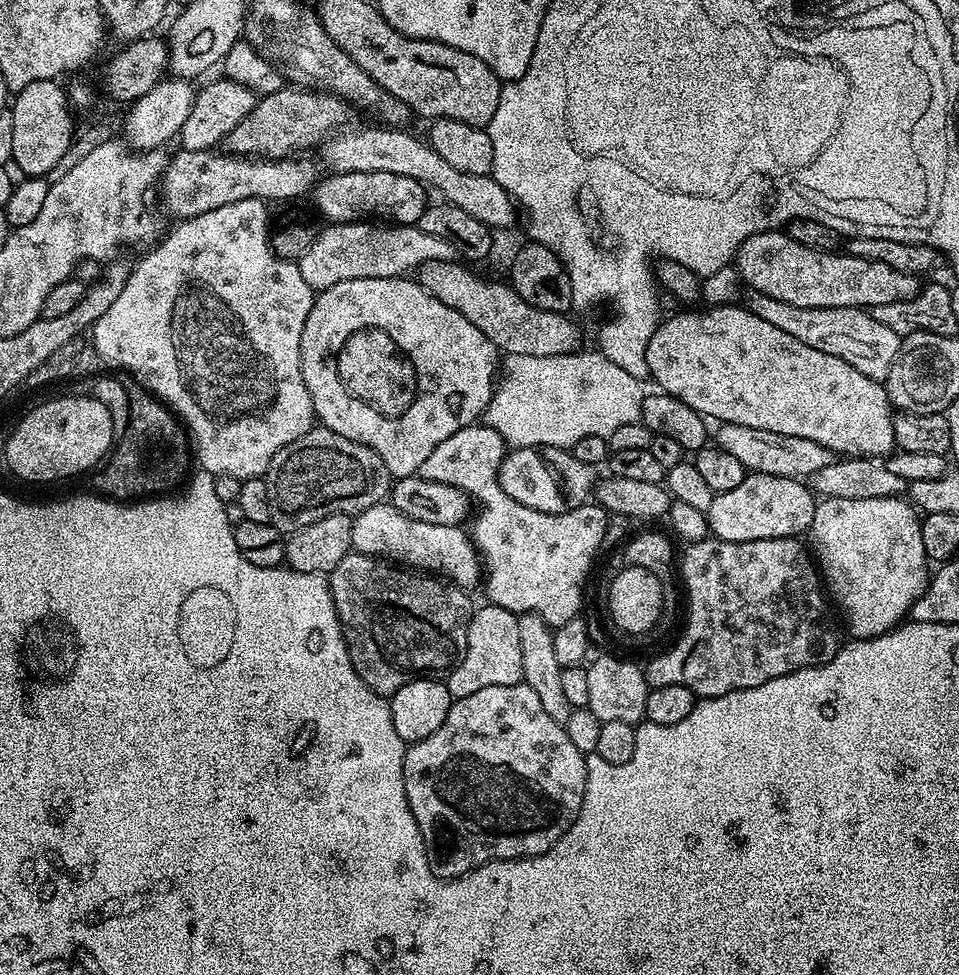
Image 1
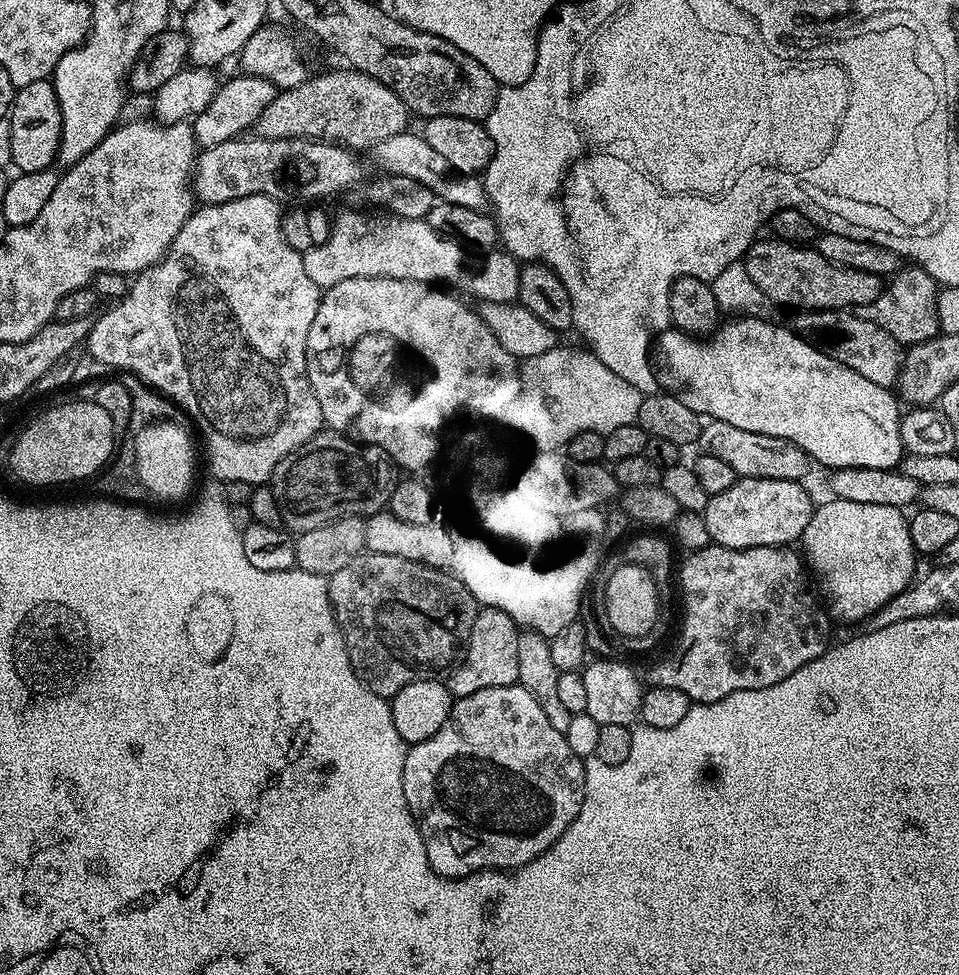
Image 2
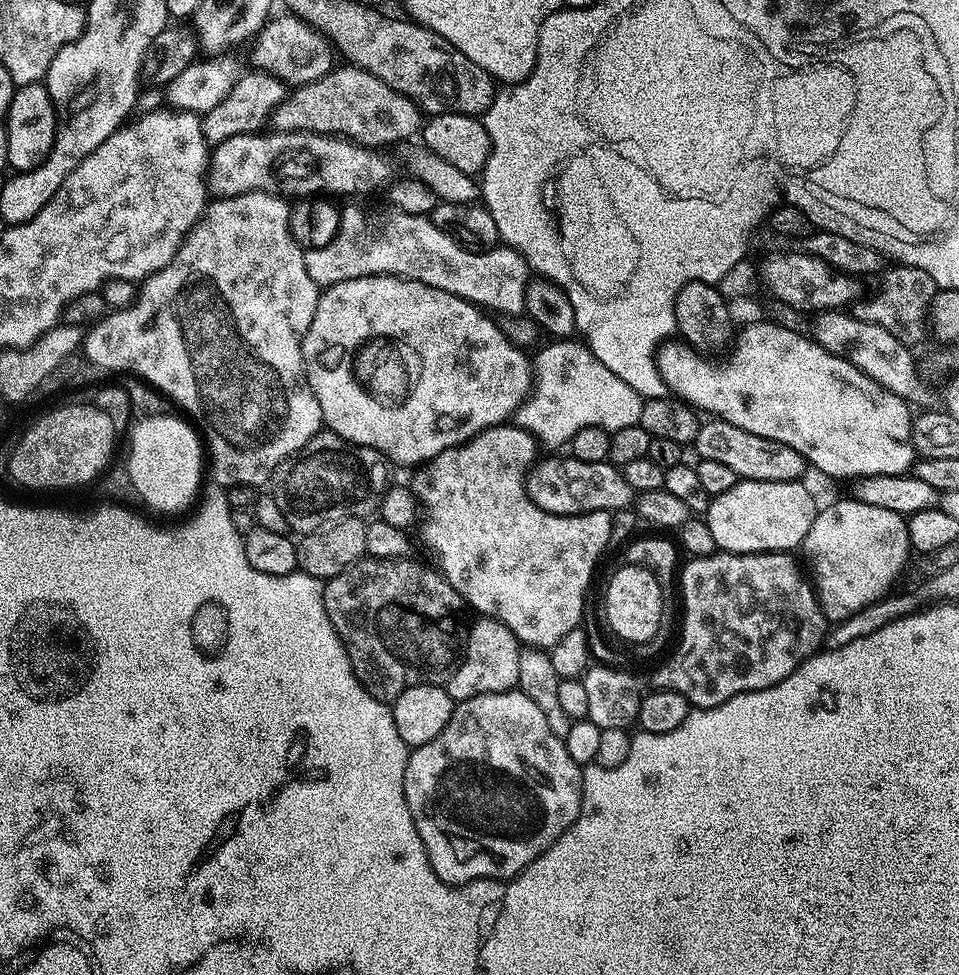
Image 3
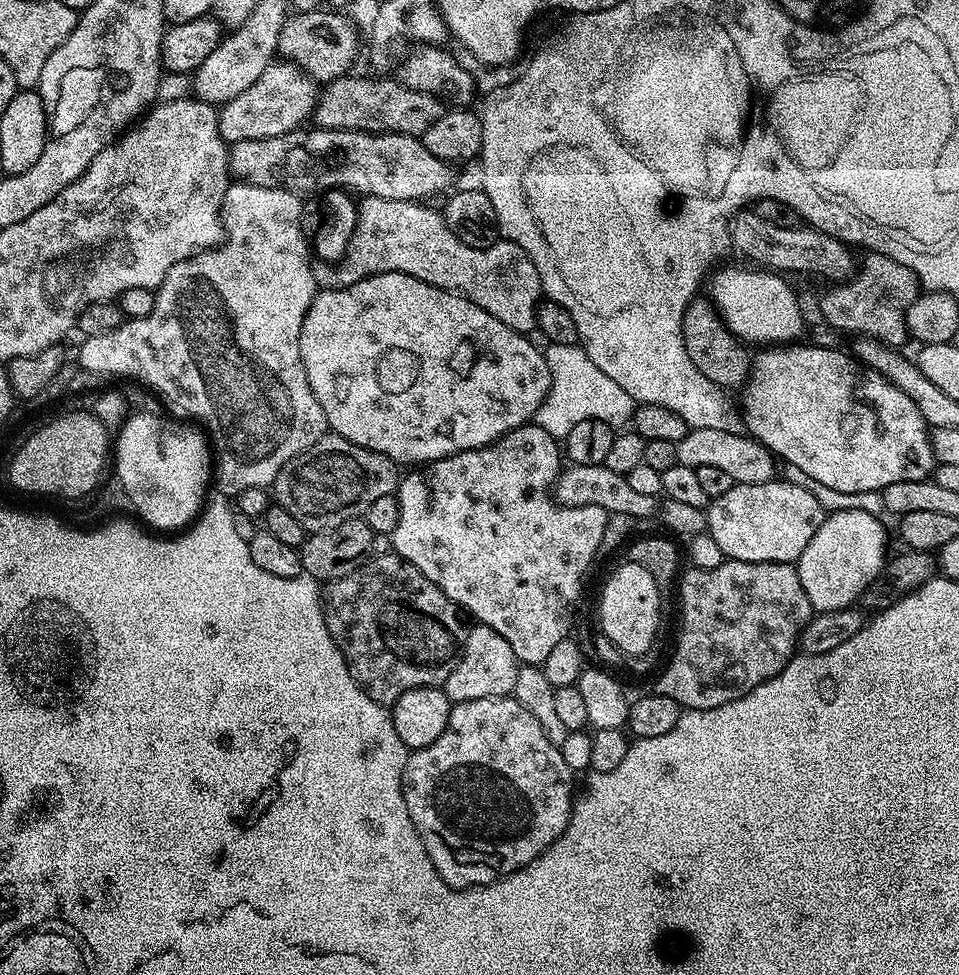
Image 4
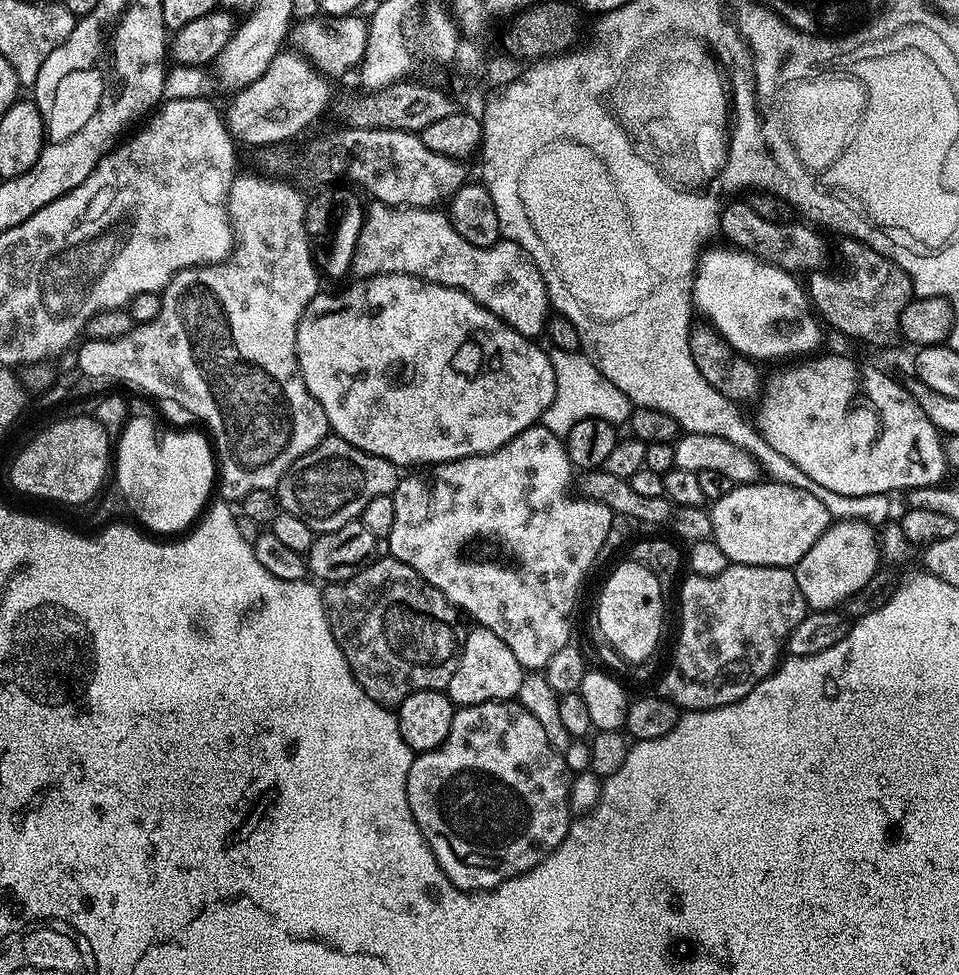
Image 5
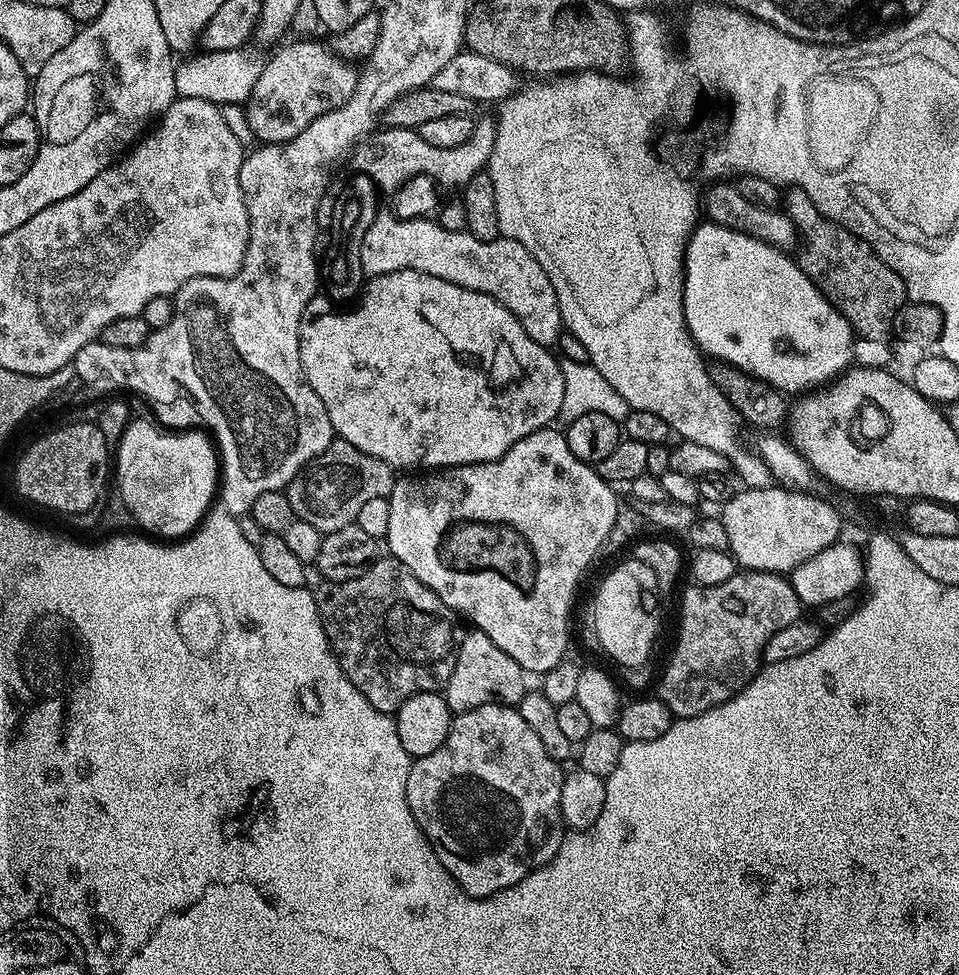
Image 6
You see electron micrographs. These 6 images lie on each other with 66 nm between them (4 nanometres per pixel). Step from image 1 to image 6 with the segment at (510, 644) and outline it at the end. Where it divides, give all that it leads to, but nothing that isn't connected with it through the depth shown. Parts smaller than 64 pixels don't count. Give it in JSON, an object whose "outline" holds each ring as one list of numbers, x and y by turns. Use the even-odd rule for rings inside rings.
{"outline":[[472,630,465,635,458,650,454,674,450,674,442,695,456,714,487,704,516,706,526,691,524,679,524,669,518,666,518,662,514,662,514,658,510,658,510,654,506,654,506,650,498,650,498,646,494,646,494,642,486,638,486,634]]}

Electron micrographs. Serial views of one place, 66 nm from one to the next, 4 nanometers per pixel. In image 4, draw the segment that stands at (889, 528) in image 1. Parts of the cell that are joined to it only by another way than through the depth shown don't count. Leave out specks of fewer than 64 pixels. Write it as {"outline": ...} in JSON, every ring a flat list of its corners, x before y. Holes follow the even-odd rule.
{"outline":[[840,508,837,512,829,511,825,515,824,520,818,526,818,530,814,534,814,538,810,538,810,542,806,545,806,550,802,550,802,554,796,561,794,561,794,567,798,578,802,582,802,590,806,590,806,598,810,598,810,606,816,612,841,612,843,608,853,607,857,603,856,599,875,582,881,579,882,573,885,571,886,565,886,555,884,556,884,551,888,548,888,536,884,533,884,528,880,525,880,520,876,516,871,516,868,512,863,512,860,508]]}

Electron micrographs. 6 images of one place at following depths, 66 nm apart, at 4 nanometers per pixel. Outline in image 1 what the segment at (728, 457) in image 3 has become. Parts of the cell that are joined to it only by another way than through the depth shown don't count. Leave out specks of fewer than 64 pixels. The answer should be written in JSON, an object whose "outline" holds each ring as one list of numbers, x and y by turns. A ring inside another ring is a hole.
{"outline":[[721,423,717,428,720,429,714,432,715,447,734,454,749,473,774,474,778,478,804,482,822,470,822,466,830,466,838,459,837,453,810,438,794,438,790,434,774,434,774,430,754,430,737,424]]}

